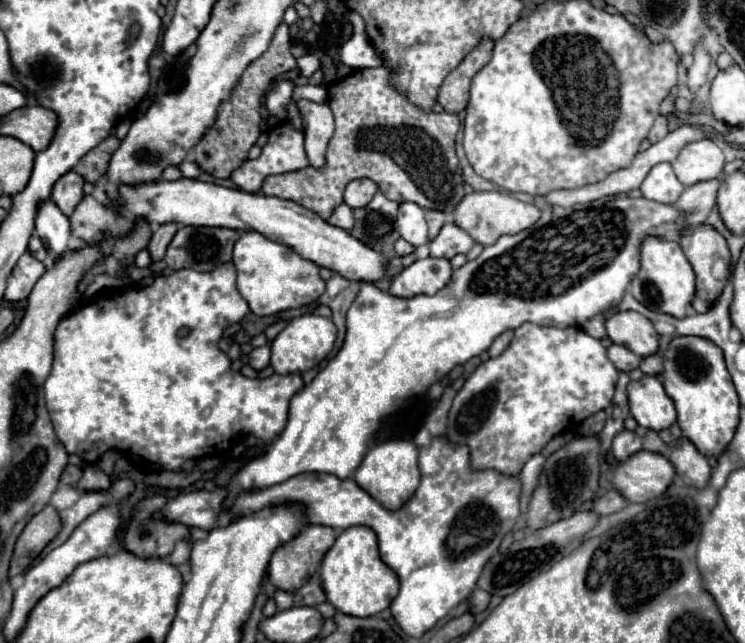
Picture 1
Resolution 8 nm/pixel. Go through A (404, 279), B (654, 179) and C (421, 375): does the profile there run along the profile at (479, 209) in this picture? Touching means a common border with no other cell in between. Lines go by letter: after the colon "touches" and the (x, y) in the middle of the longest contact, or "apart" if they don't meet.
A: apart
B: apart
C: touches (513, 233)

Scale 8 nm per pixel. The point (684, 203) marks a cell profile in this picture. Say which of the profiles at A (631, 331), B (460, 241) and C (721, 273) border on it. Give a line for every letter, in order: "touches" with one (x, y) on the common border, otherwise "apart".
A: apart
B: apart
C: touches (696, 225)

